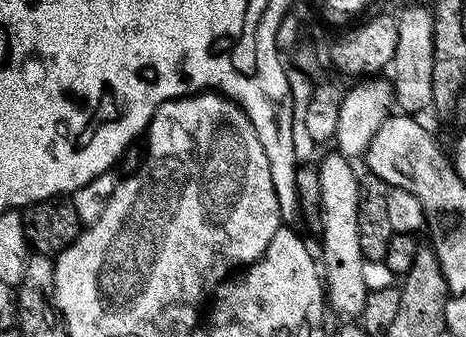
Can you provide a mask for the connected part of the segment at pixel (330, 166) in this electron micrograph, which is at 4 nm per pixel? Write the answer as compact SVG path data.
M330 152L318 163L319 175L321 176L321 208L323 209L323 258L321 254L321 274L325 279L325 302L332 306L343 320L358 319L361 308L365 308L365 296L368 288L365 284L365 276L361 276L361 268L365 261L358 243L358 182L357 171L351 166L352 163L338 152Z

